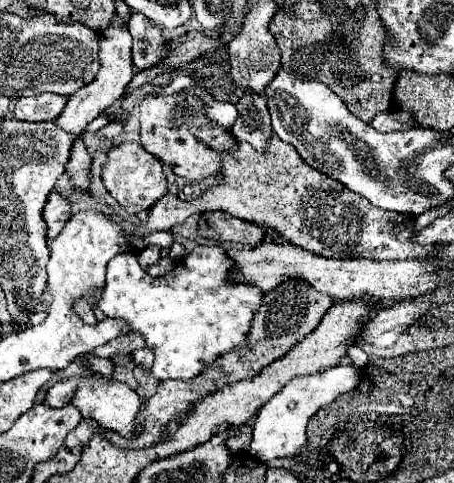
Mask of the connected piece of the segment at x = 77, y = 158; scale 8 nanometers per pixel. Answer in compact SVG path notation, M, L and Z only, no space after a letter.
M82 139L76 141L70 161L66 163L66 171L72 175L74 187L88 187L90 185L90 163L92 163L92 159L90 159Z

